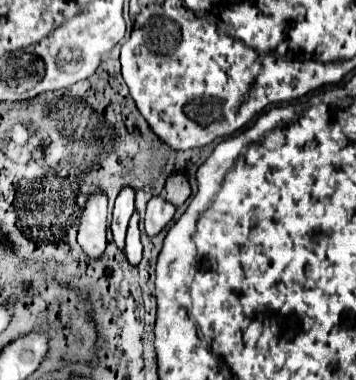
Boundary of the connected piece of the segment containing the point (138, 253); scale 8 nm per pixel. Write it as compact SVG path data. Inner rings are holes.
M134 212L134 218L130 220L128 234L126 234L126 248L124 254L132 266L138 266L142 260L142 244L140 244L140 230L138 230L138 214Z

